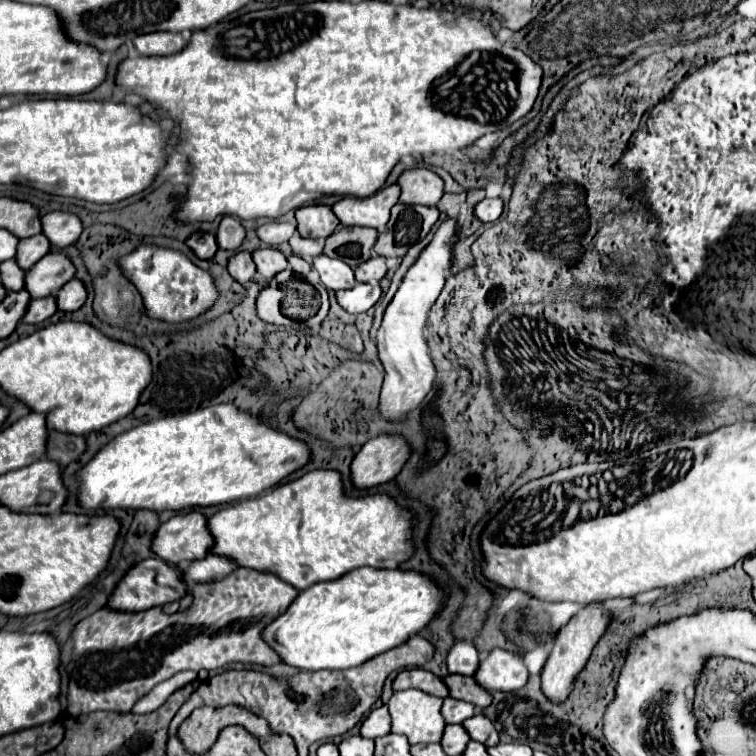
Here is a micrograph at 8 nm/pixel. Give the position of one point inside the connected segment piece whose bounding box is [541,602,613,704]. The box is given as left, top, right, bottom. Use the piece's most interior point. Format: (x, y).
(574, 643)

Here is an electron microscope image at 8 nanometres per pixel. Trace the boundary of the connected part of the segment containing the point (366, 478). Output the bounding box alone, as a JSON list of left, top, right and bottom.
[351,434,411,488]

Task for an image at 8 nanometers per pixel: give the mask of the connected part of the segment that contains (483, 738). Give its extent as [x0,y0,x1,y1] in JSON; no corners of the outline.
[463,714,499,746]

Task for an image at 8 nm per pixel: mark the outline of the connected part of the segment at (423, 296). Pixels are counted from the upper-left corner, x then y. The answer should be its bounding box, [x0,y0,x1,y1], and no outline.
[377,218,459,420]

